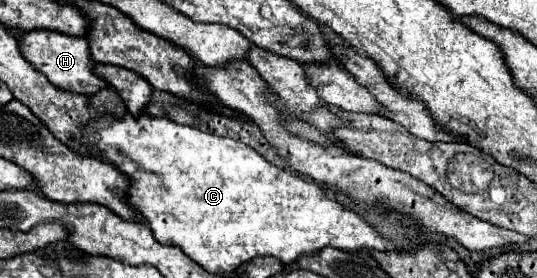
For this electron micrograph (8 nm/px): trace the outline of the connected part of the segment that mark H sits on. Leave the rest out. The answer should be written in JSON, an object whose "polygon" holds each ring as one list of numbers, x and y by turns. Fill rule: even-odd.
{"polygon":[[31,30,25,34,19,48,25,60,31,62,39,72,43,72,57,88,79,94,95,94,107,86,107,82,95,74,95,62,89,54,87,38,75,38,51,30]]}

